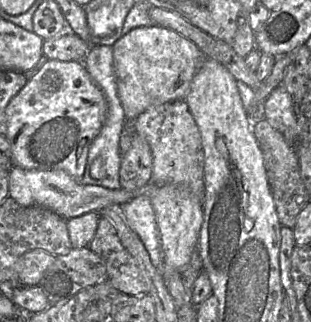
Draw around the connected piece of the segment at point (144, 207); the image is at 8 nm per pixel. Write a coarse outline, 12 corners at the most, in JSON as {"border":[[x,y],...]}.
{"border":[[150,198],[122,205],[152,264],[162,269],[161,238]]}

